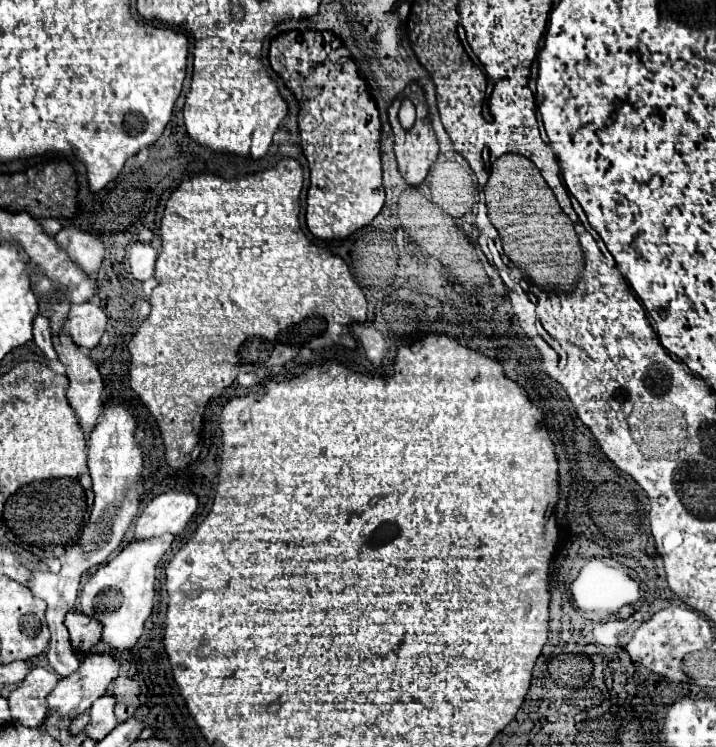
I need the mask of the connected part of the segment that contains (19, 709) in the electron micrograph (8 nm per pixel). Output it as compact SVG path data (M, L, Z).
M36 667L28 675L28 681L24 681L24 685L18 685L8 697L12 721L24 727L38 727L48 713L46 697L52 693L60 679L62 677L58 673Z

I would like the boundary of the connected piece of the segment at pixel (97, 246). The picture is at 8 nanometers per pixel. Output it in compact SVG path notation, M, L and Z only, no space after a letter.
M72 225L64 227L58 235L56 241L62 249L68 251L68 255L88 273L92 275L94 271L100 269L100 263L104 259L104 243L100 237L86 233L82 229L76 229Z

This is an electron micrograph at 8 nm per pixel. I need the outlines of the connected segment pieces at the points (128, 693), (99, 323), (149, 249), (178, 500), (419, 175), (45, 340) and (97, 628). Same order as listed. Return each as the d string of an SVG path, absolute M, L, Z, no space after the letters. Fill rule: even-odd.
M120 675L116 677L116 681L112 683L110 691L118 697L116 701L116 707L114 707L114 713L116 713L116 719L118 723L126 721L128 717L134 715L134 711L138 709L140 701L138 701L138 695L140 695L140 685L136 679L128 677L128 675Z
M80 303L80 305L72 305L70 317L64 329L68 329L76 345L94 349L106 331L106 323L108 323L108 317L102 307L94 303Z
M134 243L130 249L130 271L134 279L138 281L148 281L154 275L154 263L156 263L158 251L152 243Z
M168 491L154 497L136 519L136 537L148 539L164 535L166 531L178 535L184 531L194 511L198 509L198 497L186 491Z
M406 91L406 95L414 101L418 117L414 127L410 131L404 131L398 123L398 115L394 113L394 109L390 111L390 125L394 129L394 141L396 141L394 151L402 177L412 185L420 185L440 151L436 135L432 133L428 121L428 107L424 105L424 97L416 99L412 97L410 91Z
M38 315L36 321L34 321L34 343L46 355L46 363L58 359L58 355L52 353L54 347L52 347L52 339L50 339L50 321L46 317L42 317L42 315Z
M70 611L66 615L66 627L76 651L88 653L102 637L102 623L80 611Z

